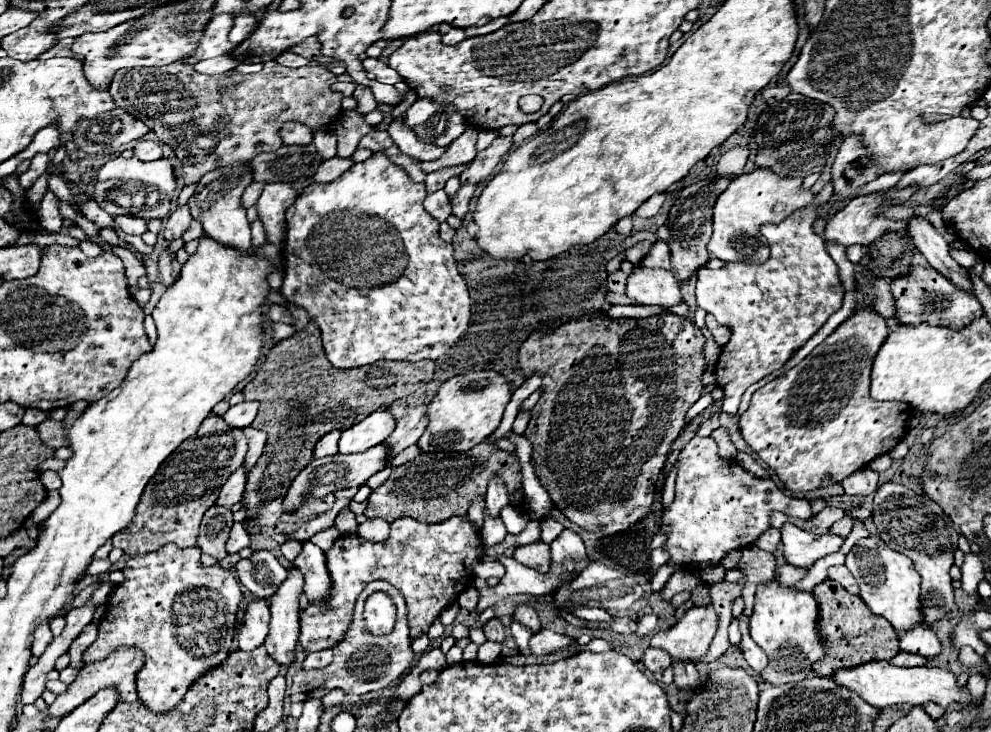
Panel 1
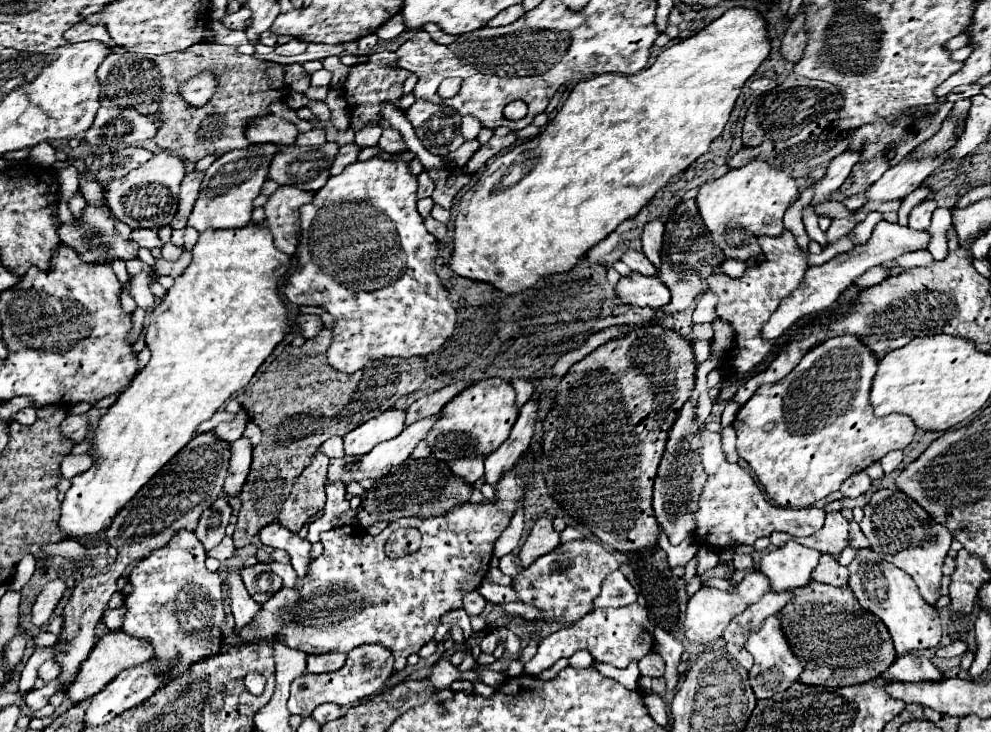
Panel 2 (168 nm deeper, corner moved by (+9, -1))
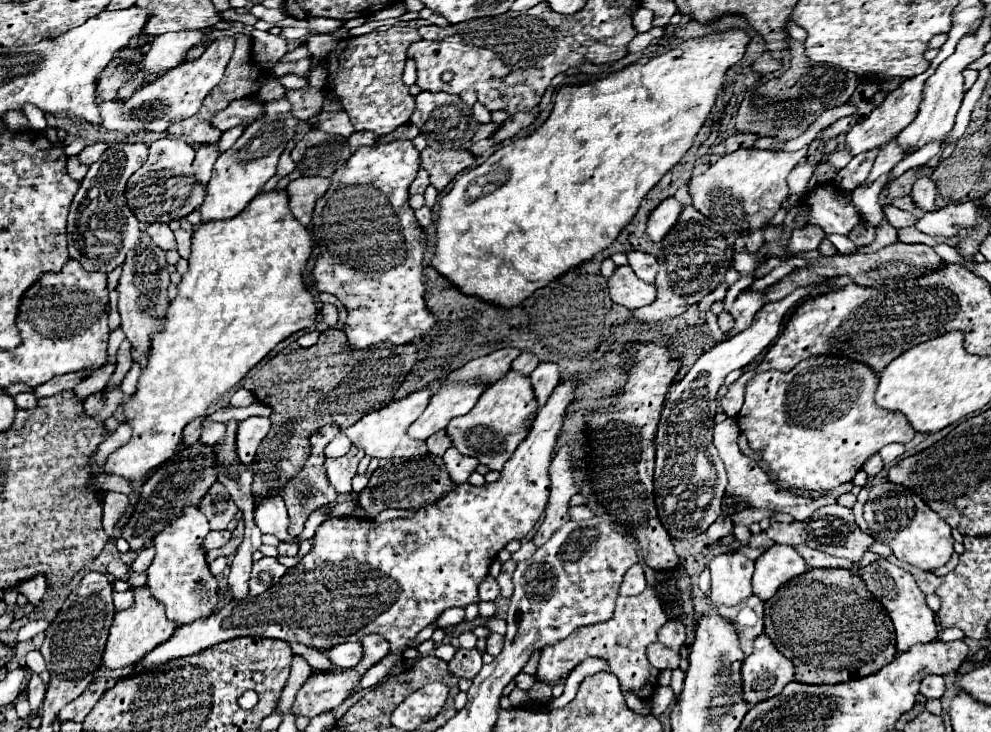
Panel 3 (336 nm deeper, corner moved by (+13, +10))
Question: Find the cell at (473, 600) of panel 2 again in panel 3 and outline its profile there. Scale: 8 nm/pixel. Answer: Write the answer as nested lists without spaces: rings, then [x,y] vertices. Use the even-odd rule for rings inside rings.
[[[486,576],[482,584],[478,586],[478,598],[480,600],[496,600],[498,598],[498,584],[494,578]]]

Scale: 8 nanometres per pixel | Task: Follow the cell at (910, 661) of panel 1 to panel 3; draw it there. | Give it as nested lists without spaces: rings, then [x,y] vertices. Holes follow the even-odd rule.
[[[926,674],[920,682],[920,692],[926,698],[940,698],[944,694],[944,680],[938,674]]]

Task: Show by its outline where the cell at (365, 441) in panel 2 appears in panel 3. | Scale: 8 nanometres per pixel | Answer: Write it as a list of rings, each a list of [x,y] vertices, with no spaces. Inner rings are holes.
[[[424,388],[424,390],[418,390],[418,392],[414,392],[414,394],[410,394],[402,400],[390,402],[388,406],[384,406],[380,410],[364,414],[356,424],[346,428],[344,434],[352,440],[352,444],[356,448],[362,448],[368,456],[374,456],[374,458],[416,458],[416,456],[424,456],[424,454],[428,454],[424,440],[408,438],[406,428],[420,416],[420,412],[426,408],[430,396],[432,396],[432,390]]]

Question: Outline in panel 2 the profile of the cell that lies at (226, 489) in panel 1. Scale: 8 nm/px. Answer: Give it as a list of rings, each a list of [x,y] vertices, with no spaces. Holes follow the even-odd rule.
[[[240,437],[238,441],[234,441],[230,445],[230,467],[228,467],[228,477],[224,483],[224,495],[238,495],[246,475],[250,471],[250,463],[252,463],[252,443],[246,437]]]

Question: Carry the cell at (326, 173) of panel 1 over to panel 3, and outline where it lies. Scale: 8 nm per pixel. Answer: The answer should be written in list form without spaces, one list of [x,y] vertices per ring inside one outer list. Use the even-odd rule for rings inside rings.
[[[354,132],[350,138],[348,138],[348,146],[350,146],[350,152],[356,152],[360,146],[370,146],[376,142],[378,136],[374,136],[372,132]]]

